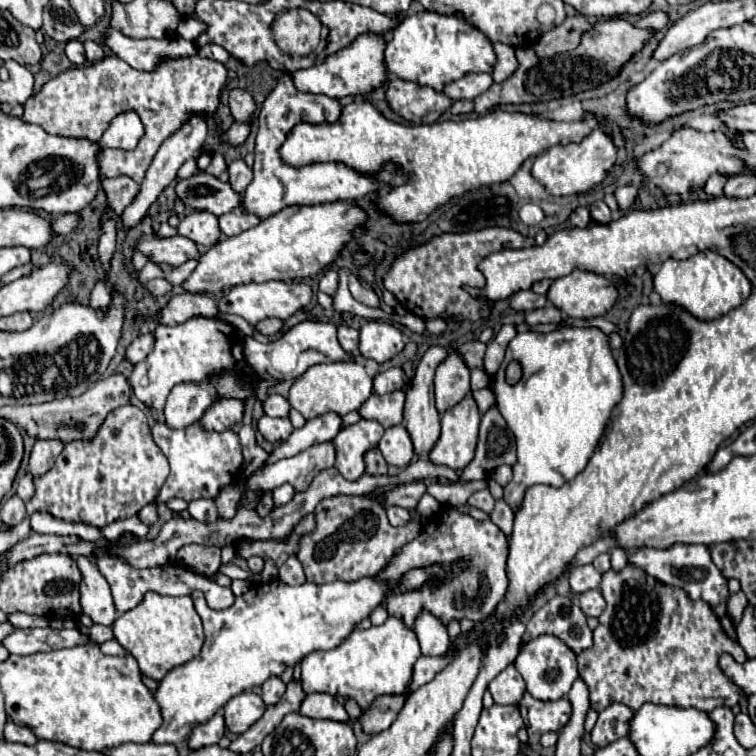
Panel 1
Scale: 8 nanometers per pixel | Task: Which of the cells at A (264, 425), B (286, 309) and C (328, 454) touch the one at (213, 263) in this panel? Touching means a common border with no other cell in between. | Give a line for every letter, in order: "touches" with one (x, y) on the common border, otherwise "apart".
A: apart
B: touches (261, 283)
C: apart

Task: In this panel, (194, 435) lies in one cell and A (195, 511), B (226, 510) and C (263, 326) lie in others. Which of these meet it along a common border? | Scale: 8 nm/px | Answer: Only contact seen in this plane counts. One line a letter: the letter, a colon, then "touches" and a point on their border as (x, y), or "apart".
A: touches (201, 498)
B: touches (222, 488)
C: apart

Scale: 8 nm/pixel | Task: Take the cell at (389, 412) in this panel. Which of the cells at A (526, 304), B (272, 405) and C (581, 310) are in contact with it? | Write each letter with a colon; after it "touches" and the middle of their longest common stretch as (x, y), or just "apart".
A: apart
B: apart
C: apart

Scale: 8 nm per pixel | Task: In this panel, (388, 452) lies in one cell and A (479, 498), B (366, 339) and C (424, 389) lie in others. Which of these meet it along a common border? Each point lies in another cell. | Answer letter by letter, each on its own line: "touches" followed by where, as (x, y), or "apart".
A: apart
B: apart
C: touches (410, 437)

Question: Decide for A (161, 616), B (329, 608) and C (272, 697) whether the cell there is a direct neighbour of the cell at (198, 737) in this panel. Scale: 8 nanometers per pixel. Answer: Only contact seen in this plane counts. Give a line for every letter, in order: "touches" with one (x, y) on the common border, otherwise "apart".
A: apart
B: touches (202, 722)
C: apart

